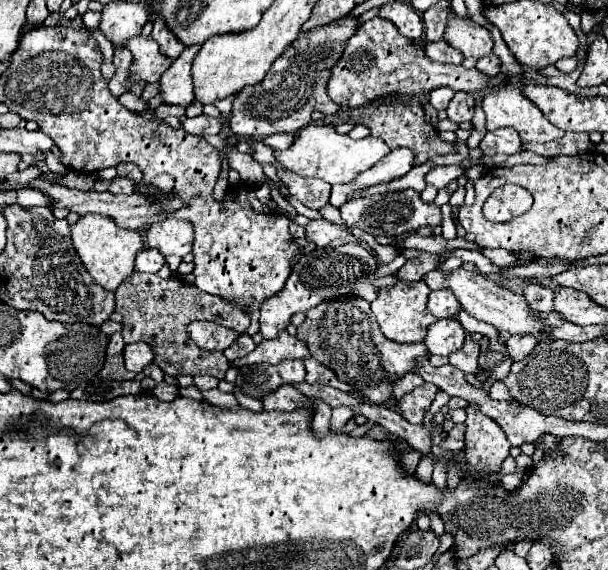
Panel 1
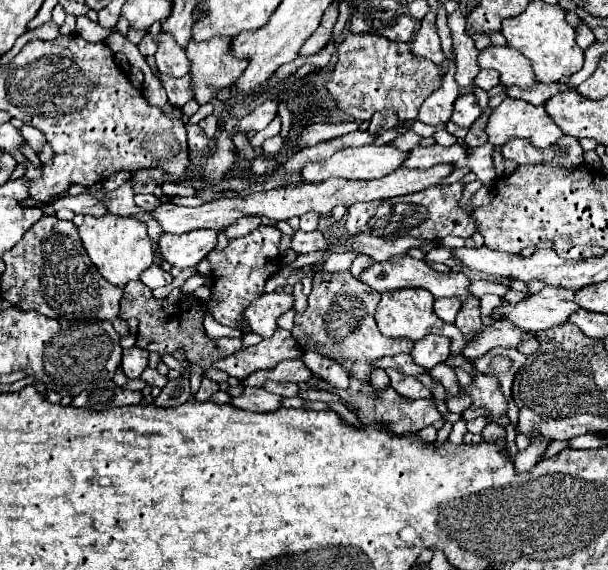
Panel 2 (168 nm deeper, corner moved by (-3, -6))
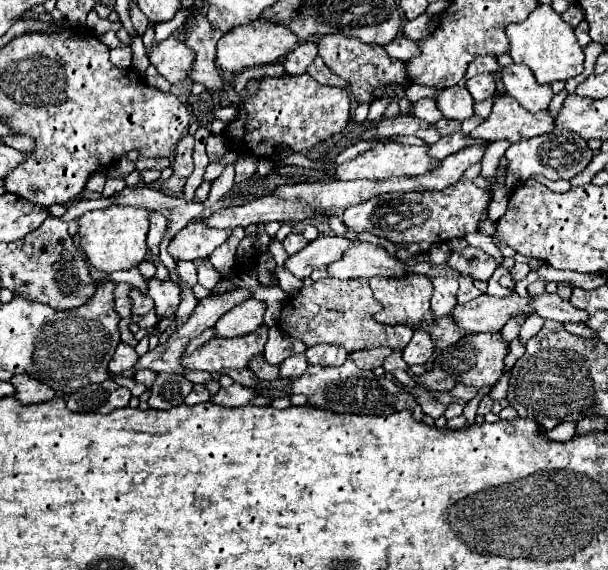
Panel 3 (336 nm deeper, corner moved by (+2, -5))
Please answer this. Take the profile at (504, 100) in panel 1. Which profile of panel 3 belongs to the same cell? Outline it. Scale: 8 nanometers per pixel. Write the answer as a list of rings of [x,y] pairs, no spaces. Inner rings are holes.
[[[498,95],[492,107],[492,113],[482,121],[470,135],[474,139],[498,141],[508,139],[512,143],[522,139],[532,139],[554,129],[554,119],[548,111],[530,113],[514,97]]]

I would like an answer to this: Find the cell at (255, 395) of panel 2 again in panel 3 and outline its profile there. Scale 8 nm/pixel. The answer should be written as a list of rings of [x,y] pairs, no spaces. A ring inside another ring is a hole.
[[[232,383],[228,389],[220,389],[216,395],[210,397],[212,403],[218,403],[222,407],[240,407],[240,405],[248,405],[250,399],[254,399],[256,393],[244,385]]]

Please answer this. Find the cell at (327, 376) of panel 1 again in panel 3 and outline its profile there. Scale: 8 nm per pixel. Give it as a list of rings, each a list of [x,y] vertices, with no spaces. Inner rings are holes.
[[[314,345],[306,351],[310,365],[330,365],[338,367],[348,359],[348,351],[336,345]]]

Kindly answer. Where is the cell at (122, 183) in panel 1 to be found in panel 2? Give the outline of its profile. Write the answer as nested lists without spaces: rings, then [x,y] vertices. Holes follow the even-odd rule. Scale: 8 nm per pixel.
[[[135,194],[135,204],[143,210],[153,210],[155,206],[159,206],[159,198],[153,194]]]

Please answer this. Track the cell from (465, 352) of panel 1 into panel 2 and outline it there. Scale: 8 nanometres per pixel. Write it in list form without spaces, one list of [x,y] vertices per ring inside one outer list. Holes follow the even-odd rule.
[[[469,298],[467,304],[459,310],[455,326],[463,332],[463,338],[469,338],[469,334],[473,334],[473,330],[481,330],[483,322],[479,316],[479,300],[477,298]]]

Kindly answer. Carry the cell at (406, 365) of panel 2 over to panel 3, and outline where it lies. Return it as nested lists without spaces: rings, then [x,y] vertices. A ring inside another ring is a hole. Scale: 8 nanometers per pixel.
[[[376,347],[376,349],[362,349],[362,351],[354,351],[350,353],[350,359],[360,367],[360,369],[376,369],[382,365],[384,357],[390,355],[392,349],[386,347]]]

